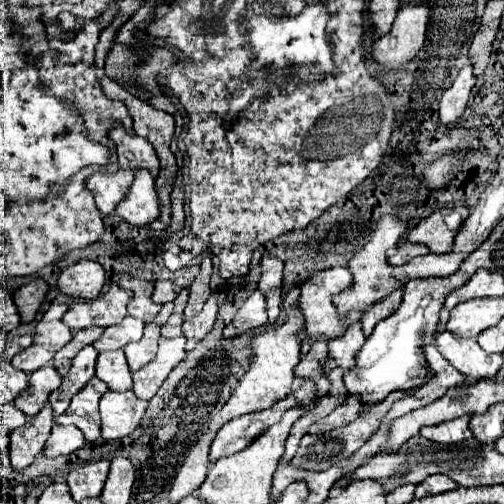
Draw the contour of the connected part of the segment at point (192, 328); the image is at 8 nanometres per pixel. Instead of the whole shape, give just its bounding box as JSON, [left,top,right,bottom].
[183,295,217,349]

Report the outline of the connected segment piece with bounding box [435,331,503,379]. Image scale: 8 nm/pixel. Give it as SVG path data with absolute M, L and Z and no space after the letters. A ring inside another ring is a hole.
M449 331L441 333L435 345L439 353L467 377L495 377L503 365L503 355L489 355L477 345L475 339L459 339Z

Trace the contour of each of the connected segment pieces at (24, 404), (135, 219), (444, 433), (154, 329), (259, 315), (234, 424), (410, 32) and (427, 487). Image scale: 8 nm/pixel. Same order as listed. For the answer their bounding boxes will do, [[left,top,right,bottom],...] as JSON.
[[13,365,61,417],[117,171,159,227],[419,415,471,445],[123,303,173,371],[223,291,267,337],[209,415,271,461],[373,5,427,71],[415,475,457,499]]

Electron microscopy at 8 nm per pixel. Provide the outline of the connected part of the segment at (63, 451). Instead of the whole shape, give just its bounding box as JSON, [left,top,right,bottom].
[43,425,85,457]

